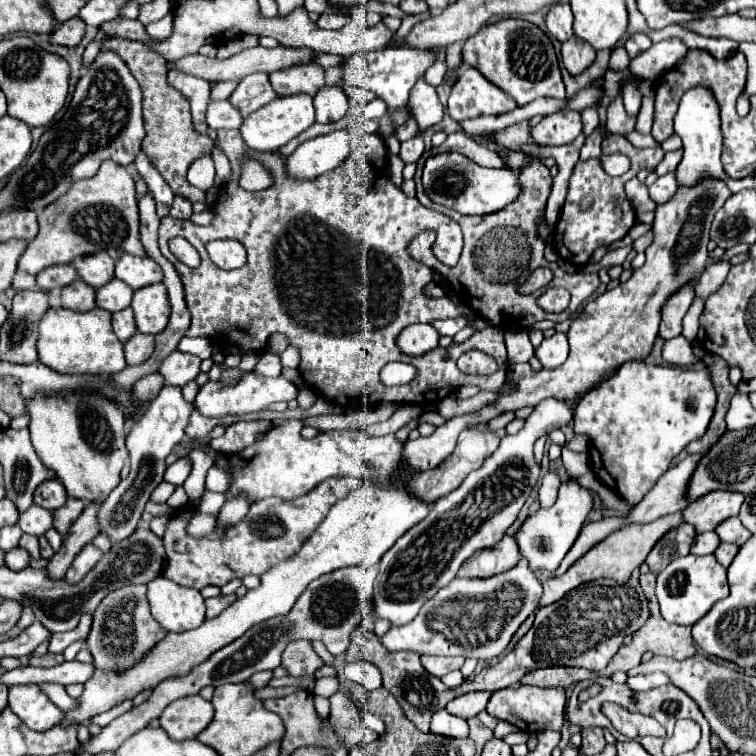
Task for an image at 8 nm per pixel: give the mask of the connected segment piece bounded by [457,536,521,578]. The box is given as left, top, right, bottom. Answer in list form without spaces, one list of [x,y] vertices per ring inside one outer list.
[[[507,536],[497,546],[479,550],[469,560],[465,560],[457,576],[459,578],[489,578],[493,574],[509,570],[509,566],[515,566],[517,558],[521,558],[517,540],[515,536]]]

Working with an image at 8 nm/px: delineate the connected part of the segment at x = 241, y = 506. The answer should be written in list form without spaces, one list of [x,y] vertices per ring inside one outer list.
[[[237,494],[237,496],[229,498],[219,512],[219,526],[223,528],[223,526],[231,526],[231,524],[241,522],[241,518],[245,518],[245,514],[249,510],[249,504],[251,502],[249,502],[247,494]]]

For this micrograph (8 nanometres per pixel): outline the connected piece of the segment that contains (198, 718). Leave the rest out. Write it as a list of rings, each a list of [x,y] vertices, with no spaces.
[[[189,696],[171,702],[163,710],[159,722],[161,728],[173,740],[189,740],[197,738],[197,734],[209,726],[211,718],[213,718],[211,702],[203,700],[201,696]]]

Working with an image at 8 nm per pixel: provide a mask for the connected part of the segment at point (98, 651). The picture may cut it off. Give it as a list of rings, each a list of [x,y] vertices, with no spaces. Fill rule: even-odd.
[[[129,584],[107,594],[97,606],[87,646],[95,658],[95,666],[101,666],[101,670],[125,670],[125,666],[133,666],[133,662],[137,662],[137,658],[141,658],[149,646],[155,646],[167,634],[165,630],[159,630],[157,622],[153,620],[145,594],[147,586]]]

